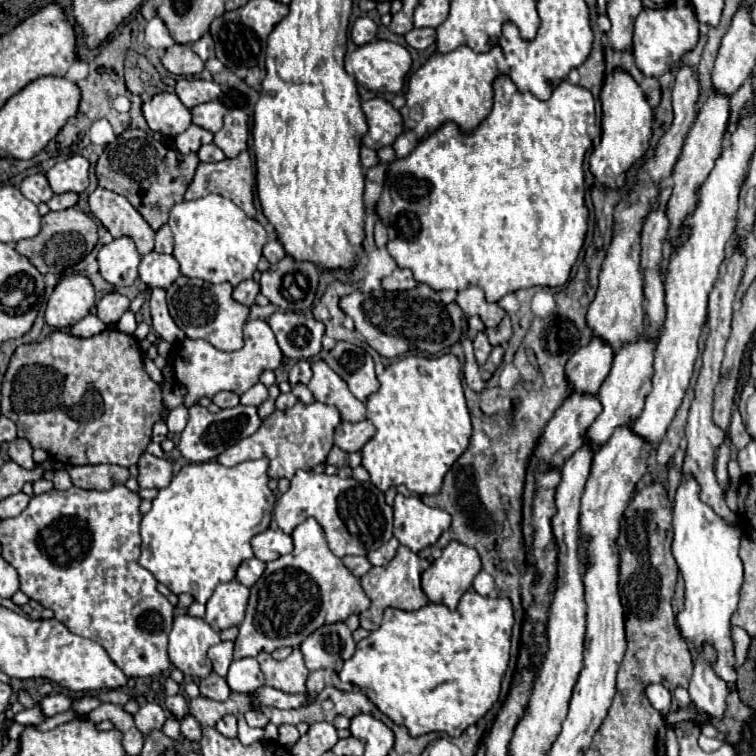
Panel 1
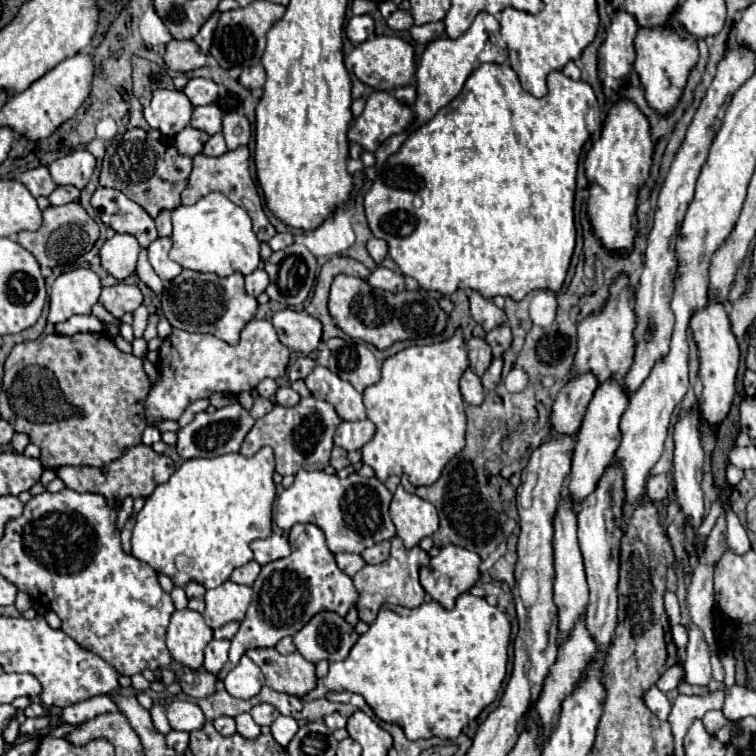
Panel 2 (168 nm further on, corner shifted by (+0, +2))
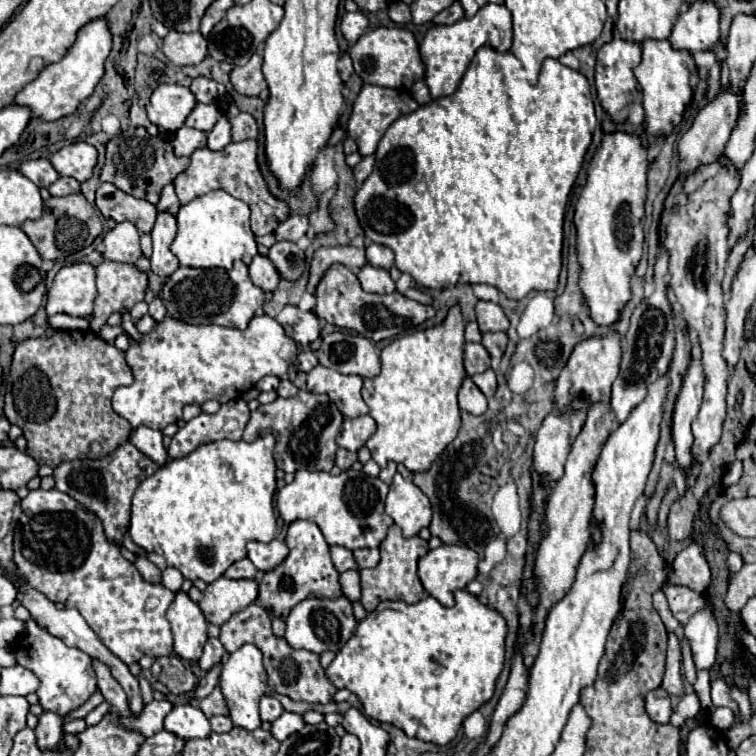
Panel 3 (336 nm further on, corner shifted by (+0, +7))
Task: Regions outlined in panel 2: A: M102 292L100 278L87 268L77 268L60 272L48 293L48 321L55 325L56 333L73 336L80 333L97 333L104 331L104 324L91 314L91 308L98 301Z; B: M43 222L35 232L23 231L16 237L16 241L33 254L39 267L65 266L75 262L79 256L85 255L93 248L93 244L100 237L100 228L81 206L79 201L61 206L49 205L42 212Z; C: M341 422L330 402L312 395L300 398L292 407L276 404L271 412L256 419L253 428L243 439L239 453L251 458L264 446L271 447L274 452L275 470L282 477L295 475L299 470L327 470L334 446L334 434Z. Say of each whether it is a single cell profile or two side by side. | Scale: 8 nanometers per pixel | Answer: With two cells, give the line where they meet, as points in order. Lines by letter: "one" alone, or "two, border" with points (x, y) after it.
A: two, border (90, 314), (71, 315), (66, 320), (55, 325)
B: one
C: one

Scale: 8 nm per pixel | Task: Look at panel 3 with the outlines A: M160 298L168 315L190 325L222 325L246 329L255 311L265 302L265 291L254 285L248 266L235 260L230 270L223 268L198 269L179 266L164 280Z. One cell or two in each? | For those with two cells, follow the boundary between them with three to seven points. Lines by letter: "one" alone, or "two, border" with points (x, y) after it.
A: one

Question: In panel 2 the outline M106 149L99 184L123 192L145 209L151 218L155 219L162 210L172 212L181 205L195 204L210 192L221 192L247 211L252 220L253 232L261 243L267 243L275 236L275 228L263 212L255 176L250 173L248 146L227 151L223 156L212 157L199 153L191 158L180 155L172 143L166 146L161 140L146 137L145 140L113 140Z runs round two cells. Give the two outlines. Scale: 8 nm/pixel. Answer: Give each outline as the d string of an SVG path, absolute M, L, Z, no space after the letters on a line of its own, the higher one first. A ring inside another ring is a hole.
M146 137L145 140L113 140L107 146L99 184L123 192L127 198L155 219L162 210L172 212L181 206L181 193L188 184L193 158L180 155L175 145L164 145L161 140Z
M241 146L235 150L227 151L223 156L212 157L205 156L199 153L193 157L192 171L189 175L188 184L181 193L181 204L190 205L195 204L199 198L210 194L210 192L221 192L227 196L231 202L241 206L247 211L252 220L252 229L255 232L258 240L261 243L268 242L275 236L275 228L270 224L269 219L265 216L264 209L262 208L261 198L255 186L255 176L251 174L250 166L250 151L248 146Z

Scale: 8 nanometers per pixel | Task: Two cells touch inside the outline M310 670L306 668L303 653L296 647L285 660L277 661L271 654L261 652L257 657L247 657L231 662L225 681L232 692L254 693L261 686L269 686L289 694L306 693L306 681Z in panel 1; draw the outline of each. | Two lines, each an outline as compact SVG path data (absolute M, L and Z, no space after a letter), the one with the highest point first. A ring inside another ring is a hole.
M300 647L293 649L285 660L277 661L265 652L261 652L256 659L264 675L264 686L289 694L306 693L306 681L310 670L306 668Z
M256 657L234 660L224 678L232 692L238 693L254 693L265 684Z

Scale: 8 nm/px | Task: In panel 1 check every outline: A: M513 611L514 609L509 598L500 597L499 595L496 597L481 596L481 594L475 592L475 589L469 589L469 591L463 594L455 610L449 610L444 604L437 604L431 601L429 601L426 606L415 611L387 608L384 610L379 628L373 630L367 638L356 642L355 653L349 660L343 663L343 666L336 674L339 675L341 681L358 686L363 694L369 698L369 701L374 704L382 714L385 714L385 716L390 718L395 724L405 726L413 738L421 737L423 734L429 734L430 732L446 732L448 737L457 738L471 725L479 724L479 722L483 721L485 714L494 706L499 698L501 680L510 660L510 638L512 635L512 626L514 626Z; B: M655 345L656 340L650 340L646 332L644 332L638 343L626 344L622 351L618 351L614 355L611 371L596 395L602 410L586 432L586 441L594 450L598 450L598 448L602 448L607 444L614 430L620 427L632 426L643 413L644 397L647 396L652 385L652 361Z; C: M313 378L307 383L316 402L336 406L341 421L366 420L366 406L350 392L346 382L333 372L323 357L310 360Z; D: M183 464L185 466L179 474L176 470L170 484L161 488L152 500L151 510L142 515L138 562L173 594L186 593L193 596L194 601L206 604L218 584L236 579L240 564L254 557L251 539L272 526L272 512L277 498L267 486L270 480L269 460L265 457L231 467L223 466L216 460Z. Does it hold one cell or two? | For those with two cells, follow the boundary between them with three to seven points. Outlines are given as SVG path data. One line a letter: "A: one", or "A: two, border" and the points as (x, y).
A: one
B: one
C: one
D: one

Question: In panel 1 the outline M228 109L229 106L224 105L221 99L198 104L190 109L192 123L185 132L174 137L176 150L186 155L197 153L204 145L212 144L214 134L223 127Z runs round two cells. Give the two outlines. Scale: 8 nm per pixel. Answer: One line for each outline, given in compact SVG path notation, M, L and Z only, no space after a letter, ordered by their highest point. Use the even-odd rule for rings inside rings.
M221 99L198 104L198 106L190 109L192 123L216 134L223 127L225 113L228 112L228 109L229 106L224 105Z
M191 123L185 132L174 137L175 147L183 155L197 153L204 145L212 144L214 134Z

